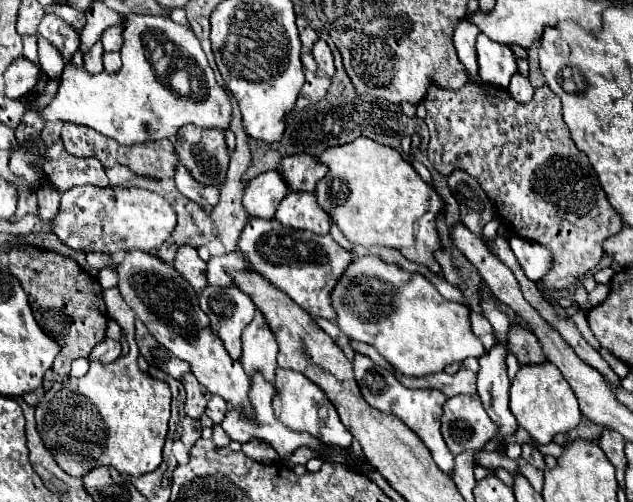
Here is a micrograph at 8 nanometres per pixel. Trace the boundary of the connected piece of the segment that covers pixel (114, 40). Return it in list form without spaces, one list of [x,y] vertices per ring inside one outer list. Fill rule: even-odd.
[[[116,25],[116,27],[110,27],[108,31],[102,33],[102,45],[104,45],[104,51],[120,51],[122,47],[122,31],[124,27],[122,25]]]

